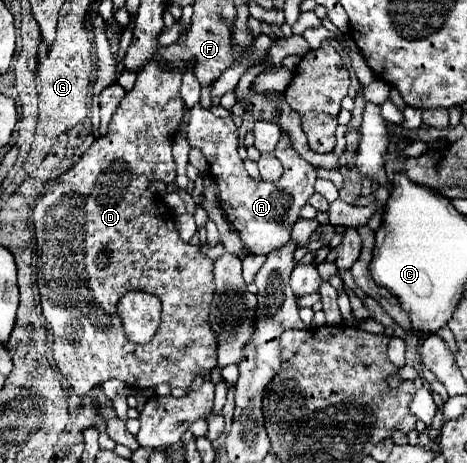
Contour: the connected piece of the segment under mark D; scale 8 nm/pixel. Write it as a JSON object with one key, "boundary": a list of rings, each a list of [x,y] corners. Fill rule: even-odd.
{"boundary":[[[149,61],[149,65],[139,71],[135,87],[121,99],[121,105],[109,123],[109,131],[95,139],[67,173],[51,181],[33,209],[33,217],[37,217],[37,285],[41,313],[45,313],[49,329],[53,329],[53,333],[49,333],[51,359],[77,395],[89,393],[89,389],[107,379],[119,379],[129,387],[135,385],[139,389],[157,387],[161,383],[189,389],[197,375],[205,375],[217,365],[217,347],[207,321],[209,301],[213,299],[213,261],[205,257],[199,247],[191,247],[179,237],[171,211],[165,205],[159,205],[157,195],[147,191],[149,183],[175,181],[171,143],[183,117],[179,87],[181,73],[171,73],[171,69],[157,65],[157,61]],[[163,135],[173,137],[169,141],[163,139]],[[129,289],[157,295],[163,307],[157,335],[153,335],[147,345],[131,343],[125,337],[121,317],[117,315],[117,303]],[[185,345],[189,345],[189,355],[183,355]]]}

